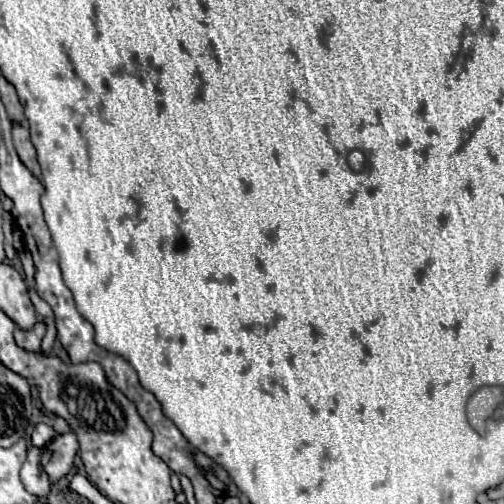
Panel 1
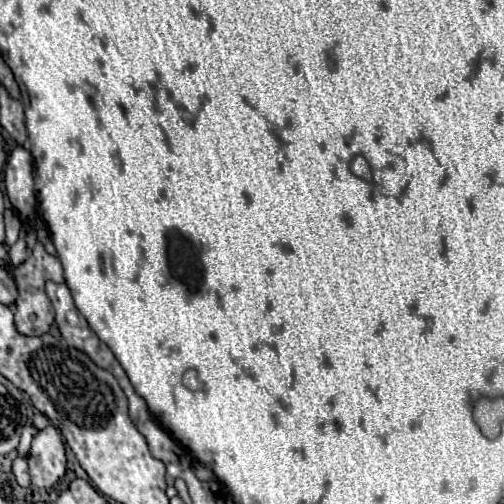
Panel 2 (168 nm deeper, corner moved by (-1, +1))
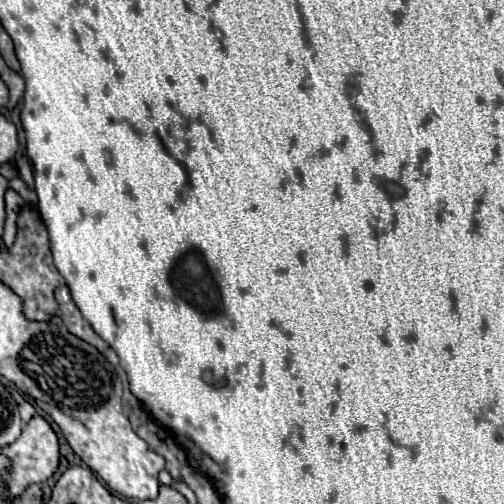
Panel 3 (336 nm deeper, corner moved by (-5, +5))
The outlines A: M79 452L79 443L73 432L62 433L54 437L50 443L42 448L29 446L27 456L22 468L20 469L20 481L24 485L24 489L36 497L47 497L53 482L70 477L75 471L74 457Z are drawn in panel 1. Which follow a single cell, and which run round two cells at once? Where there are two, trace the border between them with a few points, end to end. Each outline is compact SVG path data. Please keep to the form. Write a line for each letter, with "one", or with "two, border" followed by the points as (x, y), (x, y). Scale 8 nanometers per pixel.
A: two, border (41, 448), (39, 466), (52, 482)

